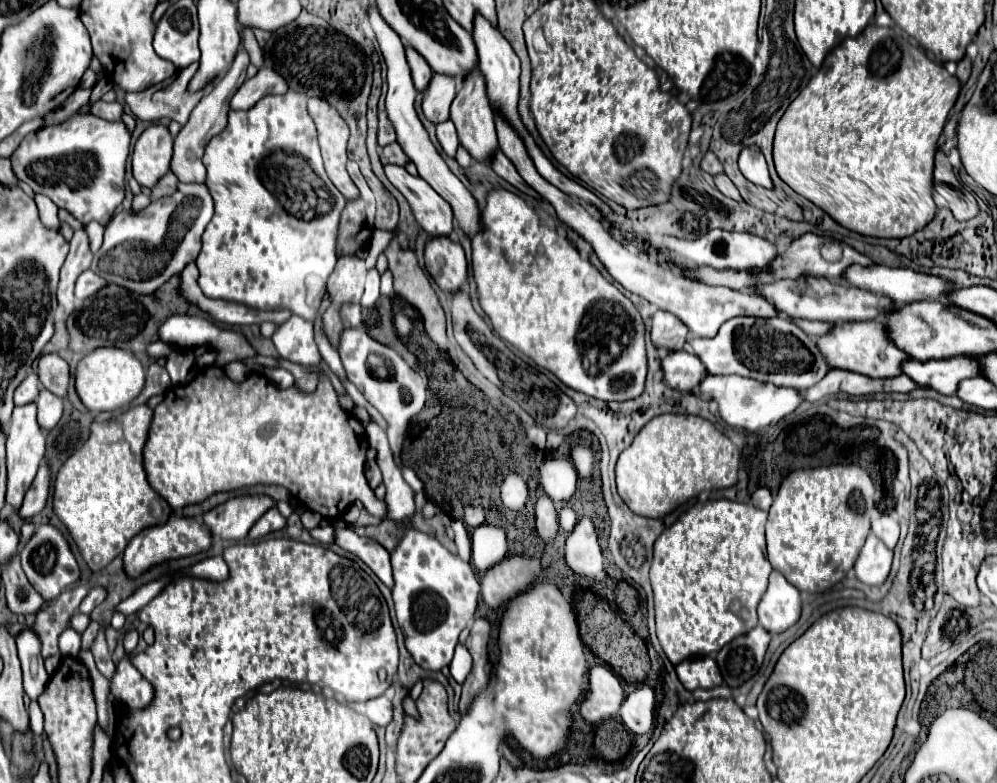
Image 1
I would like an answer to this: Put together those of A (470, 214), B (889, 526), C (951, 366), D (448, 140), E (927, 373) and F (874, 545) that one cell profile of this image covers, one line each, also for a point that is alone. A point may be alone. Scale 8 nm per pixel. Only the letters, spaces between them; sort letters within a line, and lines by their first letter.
A
B
C E
D
F

